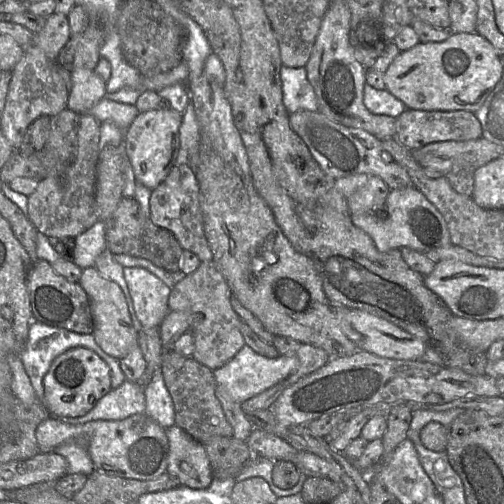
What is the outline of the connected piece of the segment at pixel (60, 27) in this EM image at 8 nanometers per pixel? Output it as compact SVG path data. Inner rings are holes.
M53 13L47 17L43 29L35 34L32 44L41 48L50 59L56 59L71 36L68 16Z

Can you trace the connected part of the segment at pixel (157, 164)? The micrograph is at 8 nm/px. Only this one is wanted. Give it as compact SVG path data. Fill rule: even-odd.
M172 108L139 113L125 131L125 155L137 182L150 190L157 188L178 164L180 149L179 129L182 114Z

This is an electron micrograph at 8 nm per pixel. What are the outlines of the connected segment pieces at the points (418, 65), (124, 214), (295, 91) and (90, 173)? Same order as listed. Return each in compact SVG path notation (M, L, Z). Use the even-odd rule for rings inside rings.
M477 32L453 33L442 42L419 42L400 52L385 72L386 89L415 110L476 112L500 81L501 58L492 44Z
M123 197L112 216L105 221L105 239L113 254L125 254L150 261L154 266L170 273L180 272L183 248L169 231L155 225L145 217L134 198Z
M282 65L280 76L283 103L289 115L300 110L318 110L316 93L308 80L306 67Z
M81 114L78 127L78 150L75 160L61 171L54 171L40 180L34 193L28 196L28 218L38 232L59 240L73 238L90 229L99 220L95 193L101 125L91 114Z

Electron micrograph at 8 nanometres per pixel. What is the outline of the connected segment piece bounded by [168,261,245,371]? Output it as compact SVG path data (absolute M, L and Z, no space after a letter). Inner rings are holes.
M201 261L198 269L184 276L171 290L168 306L170 311L201 314L203 320L191 331L194 338L192 358L211 371L228 363L245 345L240 332L240 318L232 308L232 292L213 261Z

